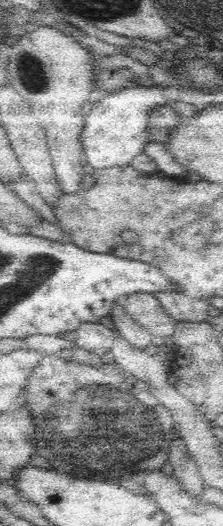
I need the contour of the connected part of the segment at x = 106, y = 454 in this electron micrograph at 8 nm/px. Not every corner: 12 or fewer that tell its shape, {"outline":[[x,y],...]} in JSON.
{"outline":[[114,360],[31,369],[28,465],[115,483],[178,433]]}

